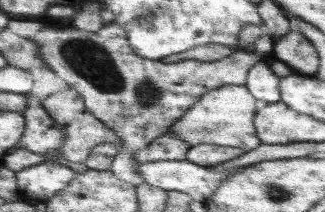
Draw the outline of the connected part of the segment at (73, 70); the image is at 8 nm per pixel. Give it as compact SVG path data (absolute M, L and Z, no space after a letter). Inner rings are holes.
M110 21L96 32L68 27L44 26L36 35L28 37L40 43L40 57L46 66L65 80L69 88L78 91L88 109L120 139L122 148L115 154L109 170L128 183L144 183L136 153L168 130L184 112L194 106L200 96L220 86L242 86L248 70L260 62L262 55L252 51L238 51L228 58L214 62L185 60L165 63L137 56L128 44L126 30Z

